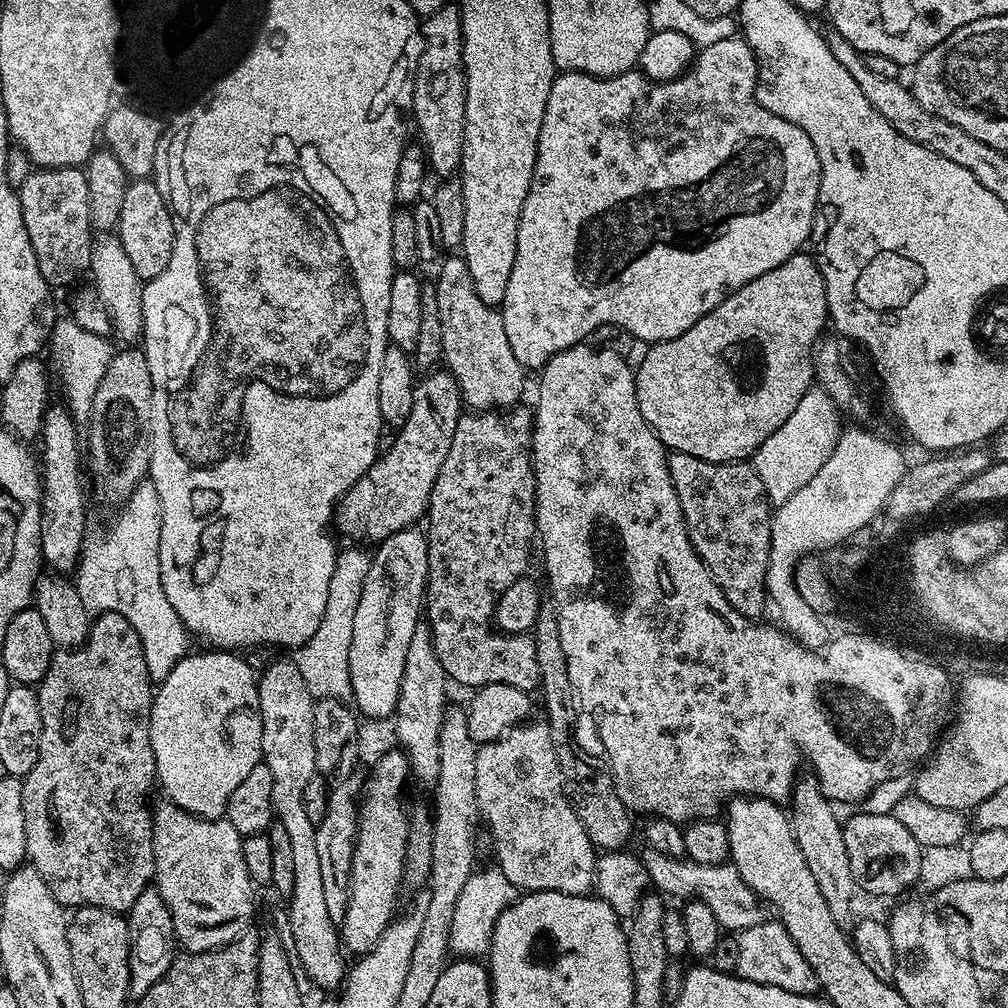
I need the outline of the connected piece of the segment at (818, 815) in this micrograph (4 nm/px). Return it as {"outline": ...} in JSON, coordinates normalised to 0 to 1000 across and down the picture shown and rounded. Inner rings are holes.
{"outline":[[[795,769],[786,783],[786,825],[790,829],[792,843],[796,843],[796,851],[800,851],[800,859],[804,859],[804,867],[808,867],[808,875],[812,875],[812,883],[815,883],[815,891],[819,891],[819,899],[823,899],[823,907],[827,907],[827,915],[841,923],[847,917],[845,892],[851,888],[851,880],[844,867],[843,850],[836,835],[835,813],[829,810],[826,795],[813,783],[813,775],[802,770]]]}

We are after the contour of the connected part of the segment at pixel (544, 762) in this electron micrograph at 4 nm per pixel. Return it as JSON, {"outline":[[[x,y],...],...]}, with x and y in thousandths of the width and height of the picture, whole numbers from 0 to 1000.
{"outline":[[[528,717],[514,718],[494,733],[473,741],[470,756],[472,800],[475,809],[484,813],[488,837],[492,840],[491,856],[513,882],[521,886],[557,885],[581,889],[589,881],[593,845],[563,794],[562,772],[554,760],[554,748],[550,748],[550,736],[543,717]]]}

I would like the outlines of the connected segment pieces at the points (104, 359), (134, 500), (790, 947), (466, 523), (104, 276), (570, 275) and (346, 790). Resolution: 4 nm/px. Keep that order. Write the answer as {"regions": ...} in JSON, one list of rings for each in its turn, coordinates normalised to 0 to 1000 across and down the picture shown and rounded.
{"regions":[[[[60,315],[60,316],[57,316],[56,318],[56,322],[53,323],[52,325],[52,331],[51,331],[51,334],[50,334],[50,346],[52,345],[52,357],[51,357],[51,360],[54,362],[54,365],[55,365],[55,361],[56,360],[56,365],[58,368],[60,368],[60,381],[62,384],[63,384],[63,397],[63,397],[63,400],[65,402],[66,406],[68,409],[70,409],[71,411],[71,416],[76,418],[76,419],[83,419],[83,418],[86,418],[88,416],[88,414],[90,414],[91,412],[91,404],[93,403],[93,387],[97,387],[97,379],[101,379],[101,371],[105,371],[105,363],[109,363],[109,355],[113,352],[113,344],[111,345],[111,341],[112,341],[112,338],[110,336],[108,336],[108,334],[105,334],[105,333],[98,333],[97,331],[89,331],[89,327],[81,327],[81,323],[77,323],[77,319],[73,316],[70,316],[70,315]]],[[[141,478],[132,486],[123,506],[115,521],[106,525],[106,529],[111,531],[111,544],[107,544],[107,548],[99,548],[99,552],[95,552],[95,560],[79,560],[79,592],[81,601],[87,599],[85,605],[89,609],[116,607],[129,617],[129,621],[133,621],[141,637],[147,674],[158,677],[164,675],[169,665],[173,665],[175,658],[188,646],[188,628],[181,613],[177,613],[173,601],[169,601],[165,585],[161,585],[157,558],[161,526],[157,486],[153,486],[150,478]]],[[[759,912],[752,919],[744,919],[730,929],[732,935],[732,958],[729,967],[737,972],[752,974],[760,978],[772,978],[784,982],[784,986],[805,988],[811,983],[810,967],[804,962],[804,954],[796,950],[796,942],[788,938],[788,931],[779,923],[777,917],[769,912]]],[[[527,404],[507,407],[464,407],[450,423],[450,436],[438,457],[438,466],[431,478],[423,509],[425,524],[425,577],[423,614],[429,623],[431,645],[445,676],[471,685],[483,679],[514,681],[527,688],[536,682],[532,637],[518,627],[501,629],[490,622],[494,593],[524,563],[524,551],[530,548],[532,532],[532,471],[528,469]]],[[[99,232],[94,235],[89,256],[90,285],[99,293],[111,316],[111,327],[114,336],[119,339],[135,339],[143,329],[143,304],[145,301],[145,286],[133,272],[133,264],[125,248],[121,248],[118,233]]],[[[727,38],[697,45],[674,78],[647,78],[634,69],[618,71],[612,75],[586,75],[580,71],[556,71],[552,74],[546,85],[546,97],[542,97],[542,113],[538,113],[538,129],[534,133],[534,153],[532,154],[530,173],[514,220],[514,244],[510,252],[510,268],[506,268],[506,280],[502,280],[502,296],[495,307],[496,314],[500,316],[502,323],[502,336],[506,338],[506,347],[510,347],[510,355],[514,355],[514,359],[519,365],[522,367],[539,366],[540,362],[546,359],[546,355],[550,355],[550,351],[567,345],[571,341],[580,340],[586,334],[587,329],[593,327],[593,323],[598,321],[617,323],[617,327],[630,333],[632,338],[643,337],[644,342],[665,335],[673,335],[673,331],[681,331],[681,327],[685,327],[685,323],[688,323],[688,319],[692,319],[692,315],[704,312],[704,308],[708,308],[708,304],[712,304],[721,294],[728,292],[728,288],[732,288],[736,284],[740,284],[740,280],[760,272],[760,268],[768,268],[768,264],[776,264],[776,260],[780,260],[780,256],[789,254],[799,245],[798,241],[800,243],[803,241],[813,200],[812,153],[808,149],[808,141],[796,128],[788,125],[788,121],[780,121],[780,117],[772,117],[772,113],[764,113],[764,109],[760,109],[754,104],[750,96],[750,69],[750,55],[747,54],[746,48],[736,38]]],[[[350,768],[336,775],[325,787],[323,812],[313,818],[315,855],[319,859],[319,884],[323,890],[323,907],[335,919],[341,914],[345,899],[345,880],[349,878],[349,848],[353,842],[355,795],[359,790],[359,774]]]]}

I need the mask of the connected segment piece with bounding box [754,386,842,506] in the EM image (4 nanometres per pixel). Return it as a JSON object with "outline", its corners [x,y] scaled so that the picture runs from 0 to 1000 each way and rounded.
{"outline":[[[807,383],[800,387],[800,391],[796,391],[796,399],[792,399],[788,411],[784,411],[784,415],[780,415],[780,419],[776,419],[776,423],[772,423],[772,427],[768,427],[768,431],[764,431],[760,438],[756,438],[748,453],[748,463],[752,474],[756,474],[756,482],[767,501],[778,500],[784,490],[792,490],[792,486],[796,486],[796,482],[800,482],[800,478],[804,478],[804,474],[808,474],[808,470],[815,466],[815,461],[818,460],[819,454],[823,454],[835,428],[833,412],[834,406],[823,395],[823,391],[819,391],[815,384]]]}

